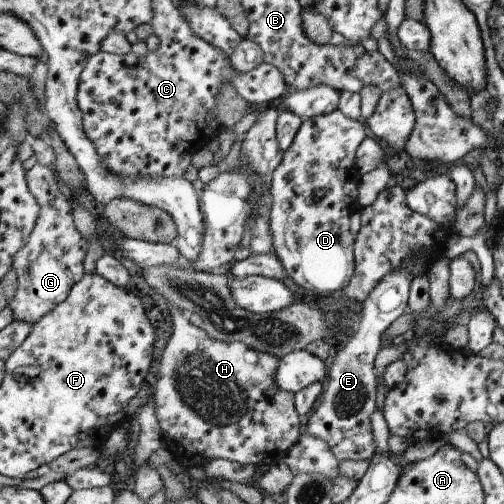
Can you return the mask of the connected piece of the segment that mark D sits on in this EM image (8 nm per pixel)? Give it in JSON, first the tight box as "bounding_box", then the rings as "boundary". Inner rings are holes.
{"bounding_box":[271,109,367,297],"boundary":[[[337,109],[313,116],[300,123],[293,145],[284,152],[283,161],[275,170],[271,184],[271,232],[275,236],[275,254],[302,293],[327,297],[337,290],[342,292],[354,276],[354,252],[351,252],[354,243],[349,236],[349,214],[357,208],[355,200],[360,175],[353,154],[367,134],[364,124],[343,116]]]}

